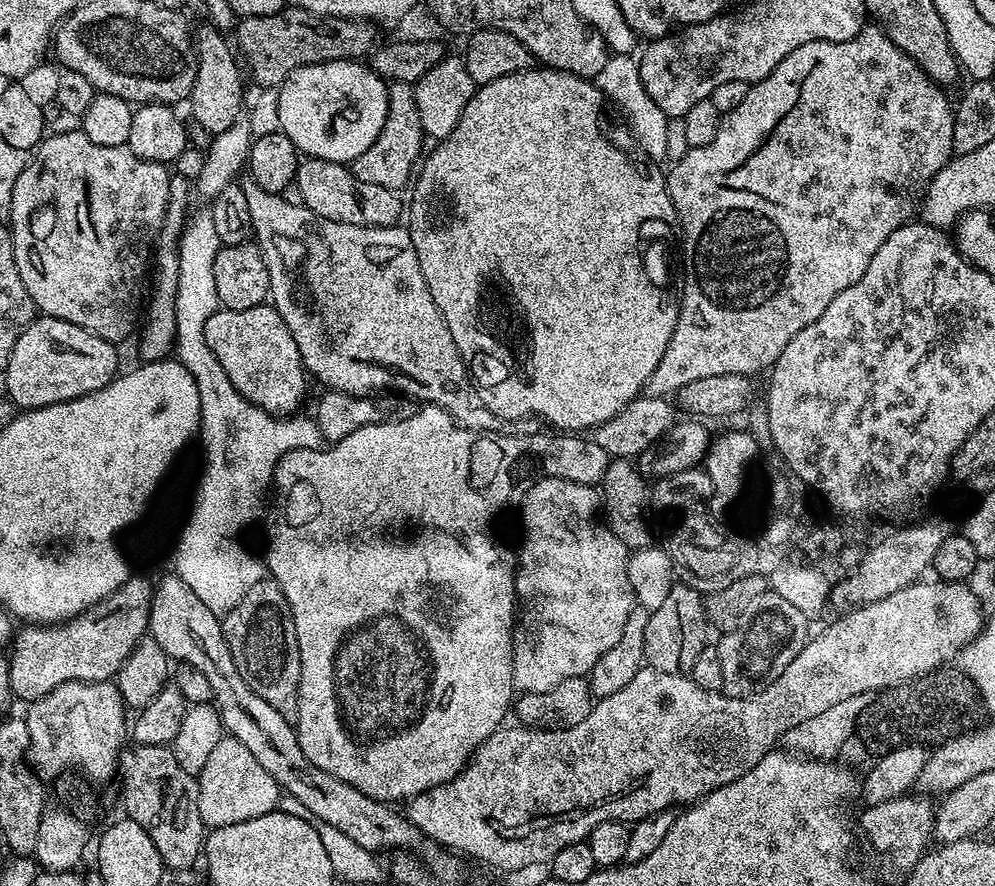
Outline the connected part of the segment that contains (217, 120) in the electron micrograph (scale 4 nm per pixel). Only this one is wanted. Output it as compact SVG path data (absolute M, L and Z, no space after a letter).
M204 28L198 36L198 59L196 61L196 81L192 87L190 105L197 122L209 134L225 132L241 123L240 111L244 108L244 80L236 65L237 53L212 28Z

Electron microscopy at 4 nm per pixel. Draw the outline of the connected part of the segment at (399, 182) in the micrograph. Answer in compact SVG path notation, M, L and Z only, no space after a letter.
M399 82L389 83L388 121L384 124L382 134L378 136L374 146L370 146L370 150L366 150L366 154L362 154L357 160L351 161L352 174L362 182L374 182L374 186L404 190L408 179L410 184L417 171L418 161L425 151L424 143L426 143L426 137L416 105L415 87Z

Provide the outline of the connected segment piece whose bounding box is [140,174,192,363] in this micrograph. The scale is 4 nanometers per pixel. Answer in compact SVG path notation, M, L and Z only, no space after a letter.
M176 174L172 176L170 186L170 196L167 204L167 218L164 220L163 230L154 254L154 273L152 283L154 290L150 292L148 305L146 308L146 319L143 323L142 338L140 340L140 357L145 363L152 363L156 360L165 359L173 349L176 330L177 312L176 304L178 300L178 286L180 282L180 258L178 245L183 235L188 202L192 195L191 183L184 176Z

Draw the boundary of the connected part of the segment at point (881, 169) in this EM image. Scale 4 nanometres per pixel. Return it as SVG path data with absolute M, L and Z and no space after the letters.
M866 26L854 38L850 38L846 42L830 42L829 40L815 40L814 42L806 42L806 46L798 46L798 50L794 50L794 54L790 54L777 68L775 68L766 79L753 83L749 87L746 99L743 100L742 106L738 106L734 110L723 113L720 117L720 125L718 126L718 135L714 138L714 142L710 142L706 146L698 146L697 148L689 147L688 153L677 162L672 168L672 173L667 173L668 197L672 199L676 208L678 224L684 227L684 245L682 251L684 253L684 281L682 289L684 289L684 297L678 300L680 305L680 317L676 323L674 334L670 338L670 342L666 348L666 354L662 356L662 362L658 364L658 370L654 372L648 379L646 389L647 395L667 397L668 392L672 394L679 393L690 382L701 380L702 378L710 378L714 374L742 374L743 376L752 376L763 370L771 369L777 358L782 354L782 350L786 346L786 342L790 342L790 338L794 338L794 334L798 334L798 330L806 330L806 326L810 326L810 322L814 322L814 318L818 318L822 314L822 310L826 310L826 306L830 306L830 302L834 302L834 298L838 294L842 294L842 290L846 290L846 286L854 286L854 282L858 282L858 278L862 278L862 274L866 274L866 266L870 266L870 258L874 258L874 254L878 250L878 246L882 246L882 242L886 242L886 238L890 238L890 234L894 234L894 230L898 230L904 224L909 223L917 215L918 205L921 203L922 196L928 181L935 178L938 170L942 170L942 166L946 166L952 159L954 153L952 150L952 135L954 134L954 126L952 125L952 117L954 115L953 101L948 101L948 96L943 87L932 80L923 69L916 64L901 48L893 42L888 33L879 26Z

